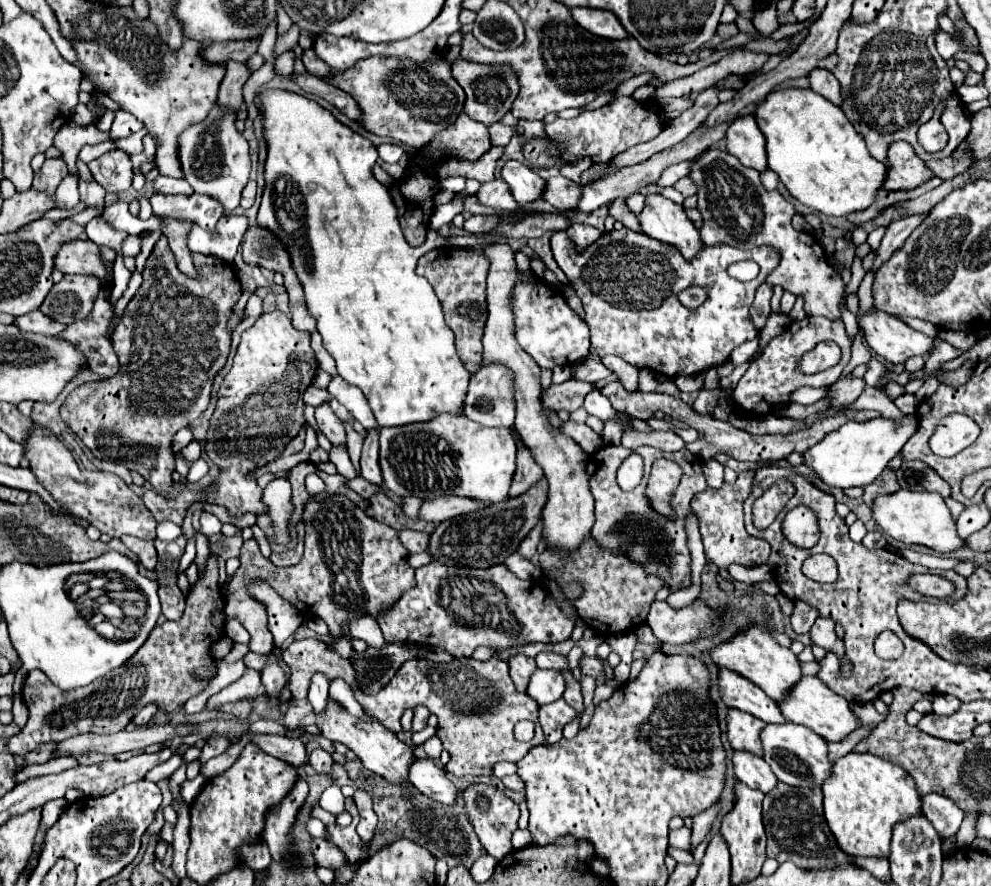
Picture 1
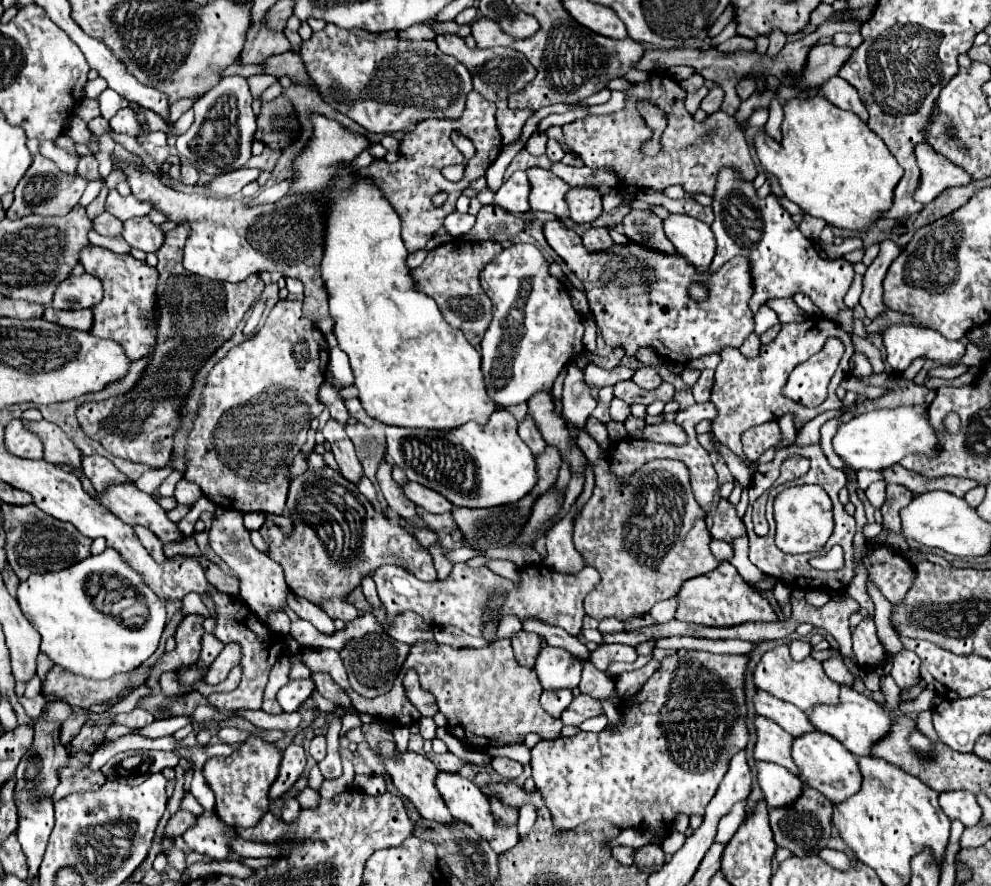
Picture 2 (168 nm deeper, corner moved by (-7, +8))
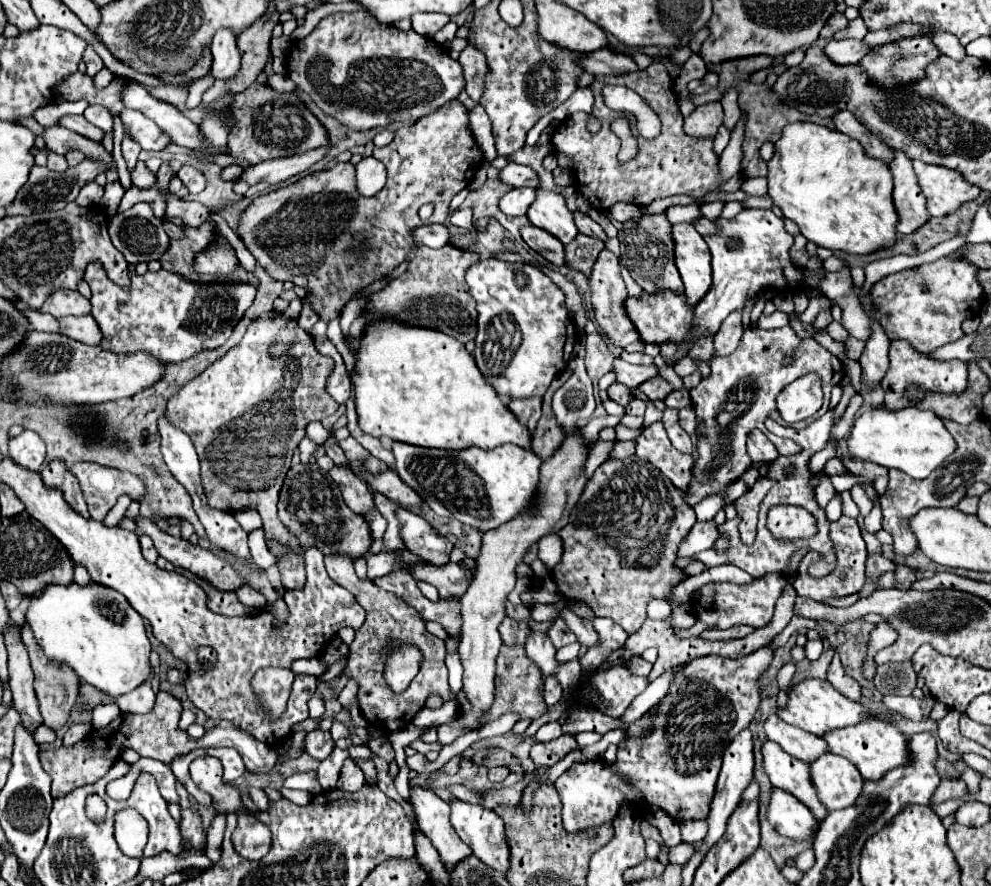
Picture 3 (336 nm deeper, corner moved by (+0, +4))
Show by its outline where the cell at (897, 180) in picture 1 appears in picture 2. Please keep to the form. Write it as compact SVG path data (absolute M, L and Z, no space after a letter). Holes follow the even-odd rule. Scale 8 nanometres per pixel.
M918 143L916 145L916 159L918 167L922 171L920 187L916 189L914 197L920 203L932 203L942 191L952 189L952 187L962 187L972 183L972 177L946 157L938 155L932 151L928 143Z

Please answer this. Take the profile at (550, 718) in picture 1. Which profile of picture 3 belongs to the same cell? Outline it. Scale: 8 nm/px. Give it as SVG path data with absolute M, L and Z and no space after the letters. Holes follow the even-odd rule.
M547 679L545 681L545 703L553 707L561 699L561 695L563 695L563 689L559 687L559 683L555 683L555 679Z

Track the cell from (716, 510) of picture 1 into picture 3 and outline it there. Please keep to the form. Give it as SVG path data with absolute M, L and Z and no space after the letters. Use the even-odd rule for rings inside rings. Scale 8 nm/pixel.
M713 519L695 523L695 527L691 529L691 535L687 535L687 539L683 541L683 547L679 549L679 557L697 555L705 549L711 549L717 537L719 537L719 525Z

